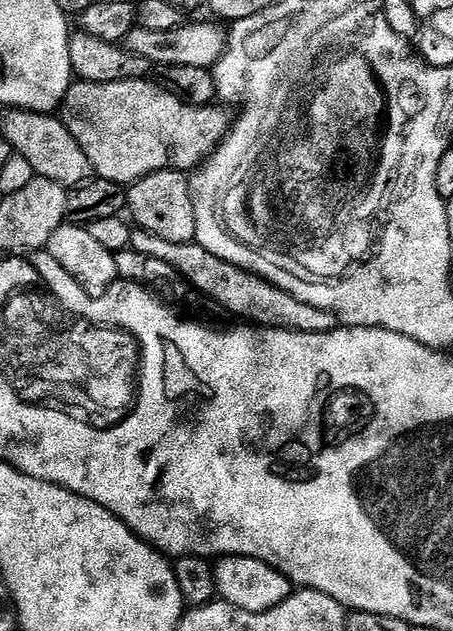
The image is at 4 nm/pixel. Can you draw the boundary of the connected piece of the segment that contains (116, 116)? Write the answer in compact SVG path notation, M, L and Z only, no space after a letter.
M150 79L117 81L116 83L92 83L75 80L60 106L60 120L72 131L72 139L80 143L80 151L88 155L91 170L103 181L114 181L123 187L165 169L193 171L206 161L207 157L228 131L228 121L218 107L192 107L168 95Z

